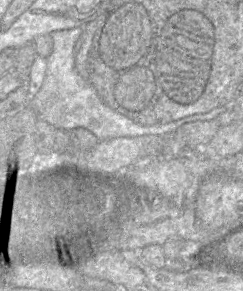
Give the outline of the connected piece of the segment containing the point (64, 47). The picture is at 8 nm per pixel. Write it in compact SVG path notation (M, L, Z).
M74 27L50 33L53 39L53 48L47 57L46 76L41 89L34 96L31 96L29 100L29 105L35 110L39 119L50 123L56 128L65 130L79 127L85 128L93 133L98 141L102 141L118 137L172 133L186 123L213 120L225 112L225 106L220 106L207 113L191 115L164 125L143 126L135 123L106 105L90 82L77 72L75 66L75 43L80 37L82 30L81 27Z

